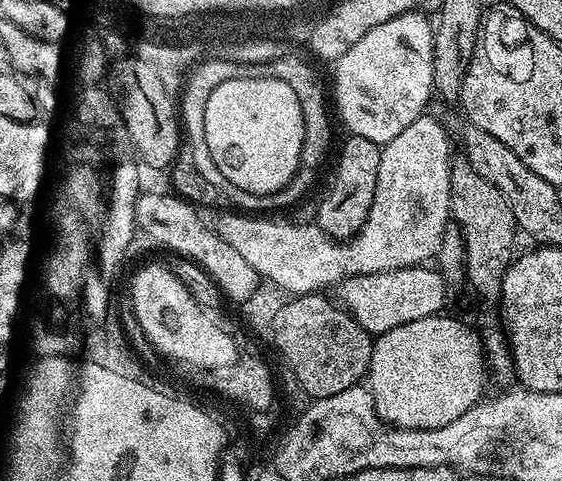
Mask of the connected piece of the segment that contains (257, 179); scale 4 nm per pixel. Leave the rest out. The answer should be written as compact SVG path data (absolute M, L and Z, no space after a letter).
M241 76L218 84L210 100L202 103L206 148L218 164L218 172L242 192L279 195L301 169L304 121L298 92L277 78Z

